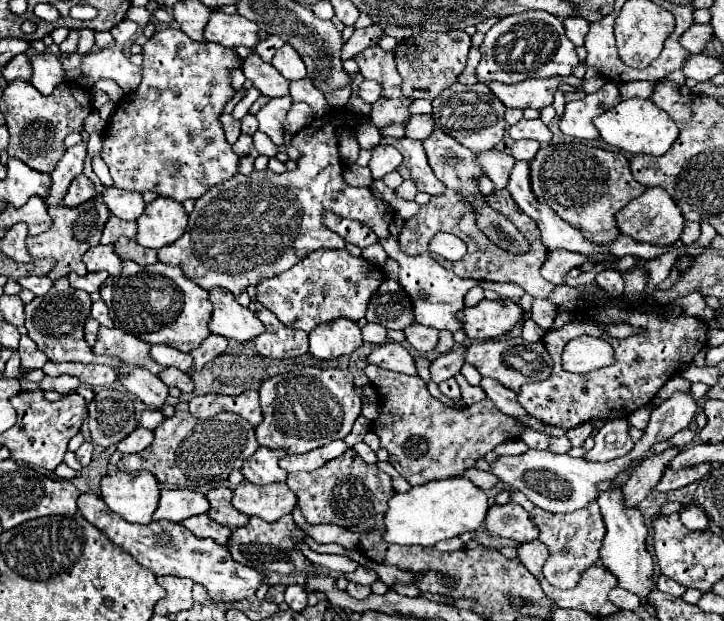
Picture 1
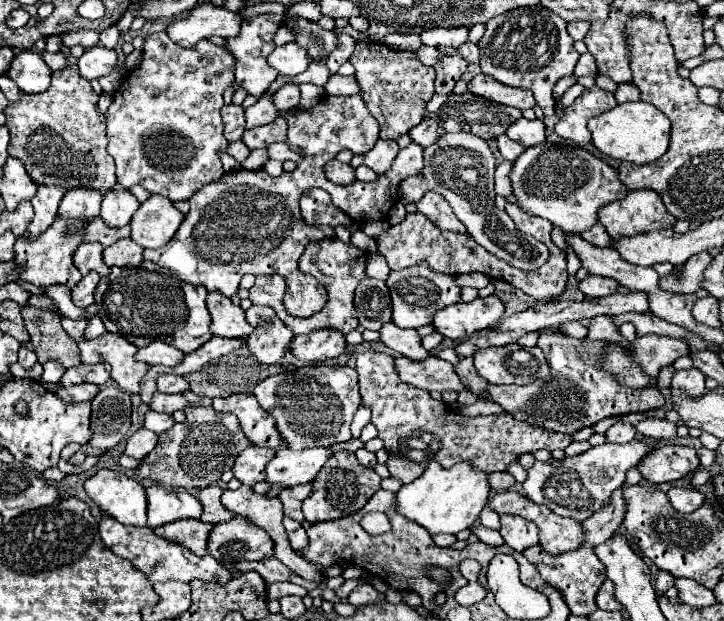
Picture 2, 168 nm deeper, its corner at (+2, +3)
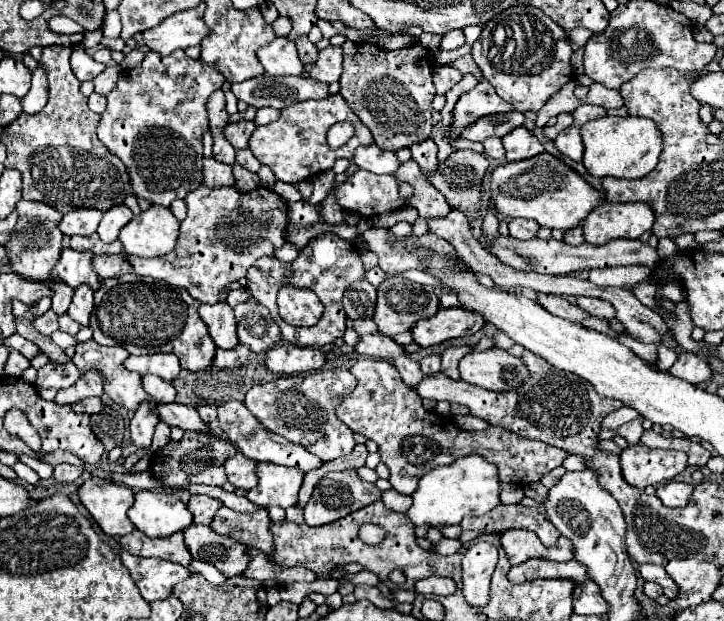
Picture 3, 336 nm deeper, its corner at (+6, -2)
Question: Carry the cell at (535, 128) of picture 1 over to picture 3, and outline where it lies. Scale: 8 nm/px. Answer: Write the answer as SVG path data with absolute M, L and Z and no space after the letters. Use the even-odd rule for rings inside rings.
M518 127L518 129L510 131L506 137L502 137L502 143L506 149L508 161L528 159L528 157L534 157L544 151L542 143L526 127Z

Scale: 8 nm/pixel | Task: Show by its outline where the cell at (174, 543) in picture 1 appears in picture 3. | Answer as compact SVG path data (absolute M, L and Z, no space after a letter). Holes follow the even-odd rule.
M124 549L118 553L120 561L130 569L134 583L138 585L142 597L150 603L156 599L166 599L172 595L172 589L178 581L192 577L194 573L184 565L174 565L170 561L134 557Z

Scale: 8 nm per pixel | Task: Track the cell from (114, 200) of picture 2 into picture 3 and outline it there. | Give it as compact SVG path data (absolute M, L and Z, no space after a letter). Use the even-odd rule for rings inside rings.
M114 205L110 207L102 221L100 221L100 227L98 227L98 235L104 243L112 243L118 239L118 233L120 229L134 217L134 213L126 207L126 205Z

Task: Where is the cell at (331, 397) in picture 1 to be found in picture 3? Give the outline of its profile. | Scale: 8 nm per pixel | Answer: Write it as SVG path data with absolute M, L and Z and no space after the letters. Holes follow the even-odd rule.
M348 369L316 371L308 375L278 377L274 381L254 385L244 399L244 405L258 417L258 421L270 431L282 435L284 439L302 445L306 451L322 457L322 461L332 461L336 457L348 455L354 449L352 431L338 421L334 407L342 397L348 397L356 387L356 379Z

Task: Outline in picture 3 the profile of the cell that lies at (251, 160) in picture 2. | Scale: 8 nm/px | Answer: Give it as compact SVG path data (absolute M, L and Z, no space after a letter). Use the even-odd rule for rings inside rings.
M234 163L234 177L236 177L236 187L240 191L252 191L260 187L260 177L258 173L250 173L248 169L242 169L242 165Z

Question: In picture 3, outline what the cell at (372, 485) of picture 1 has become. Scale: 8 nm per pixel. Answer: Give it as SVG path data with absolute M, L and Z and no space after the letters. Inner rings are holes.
M354 469L326 473L322 477L322 481L314 487L314 493L312 493L310 501L304 507L304 521L312 527L328 525L328 523L338 521L338 519L342 519L342 517L378 501L378 499L380 499L380 491L376 489L376 485L368 483L368 481L362 481Z

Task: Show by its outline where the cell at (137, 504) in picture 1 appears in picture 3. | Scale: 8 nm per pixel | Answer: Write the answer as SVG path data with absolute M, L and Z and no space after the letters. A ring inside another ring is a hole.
M92 477L78 489L78 497L106 535L122 537L136 529L126 515L134 503L134 491L130 487Z

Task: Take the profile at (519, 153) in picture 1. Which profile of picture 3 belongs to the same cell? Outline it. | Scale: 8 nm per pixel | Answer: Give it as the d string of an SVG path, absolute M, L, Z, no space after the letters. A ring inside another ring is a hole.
M490 137L484 141L484 153L498 163L506 163L506 151L504 151L504 145L498 137Z

